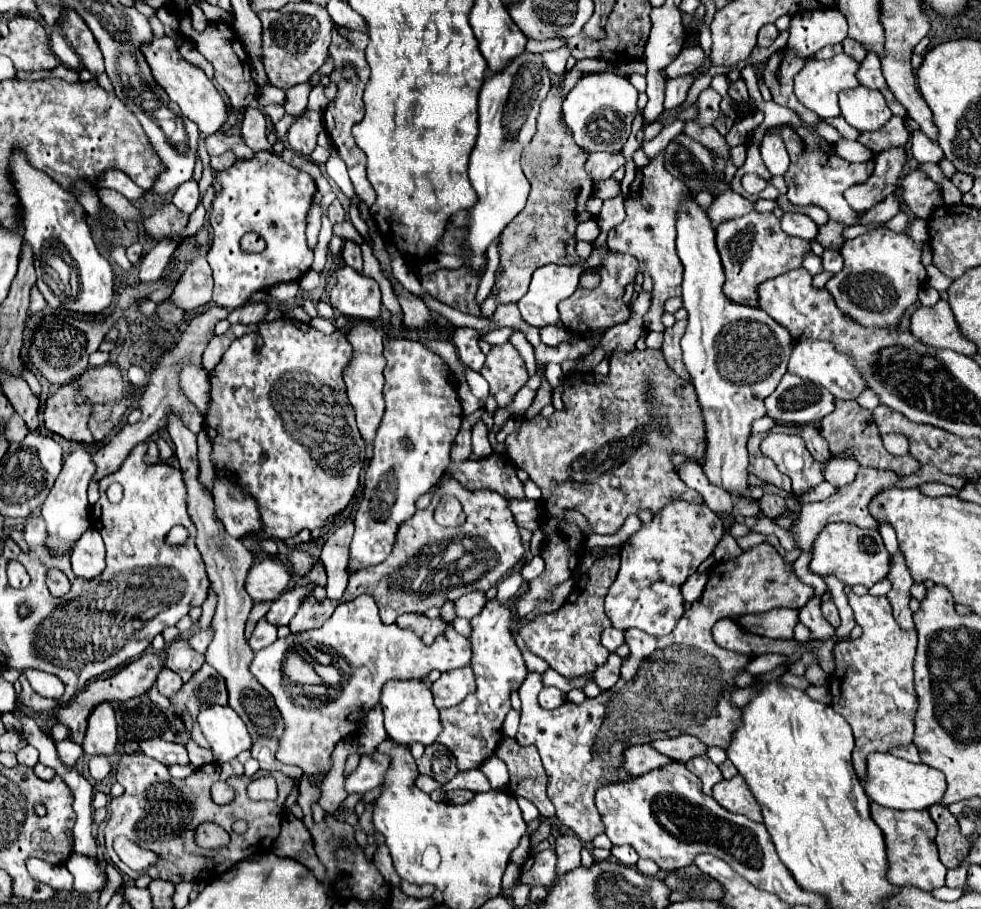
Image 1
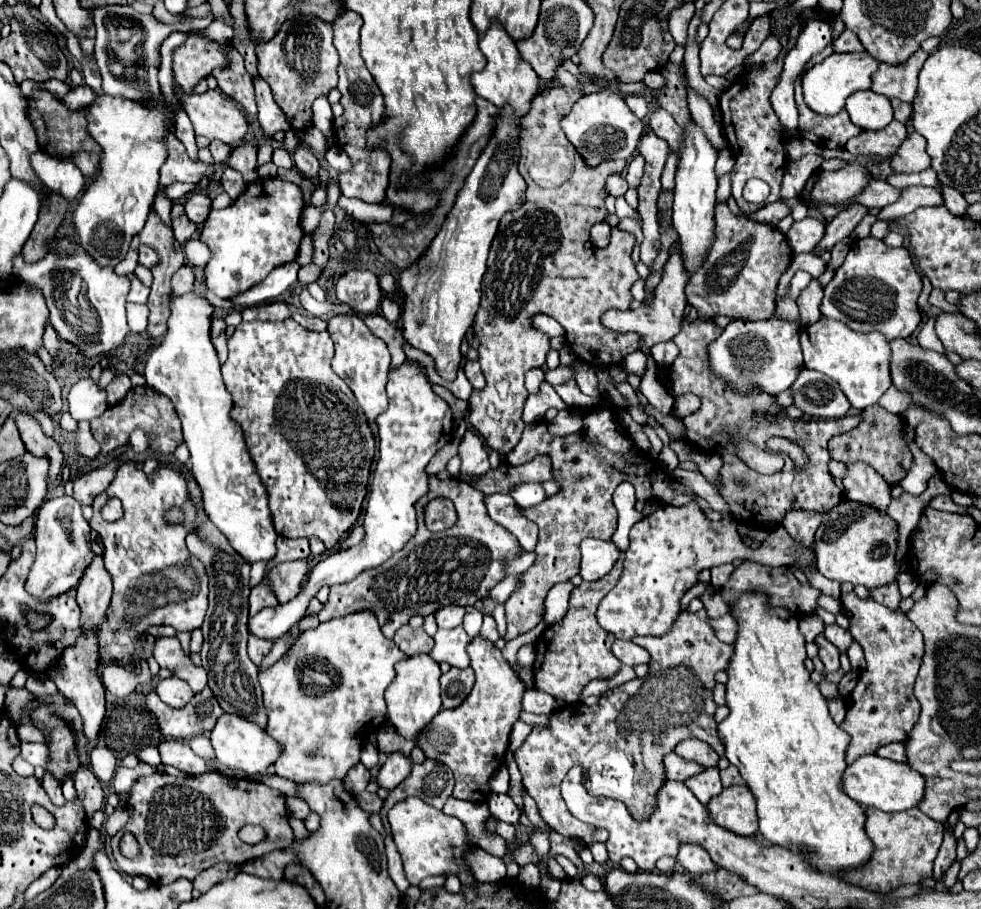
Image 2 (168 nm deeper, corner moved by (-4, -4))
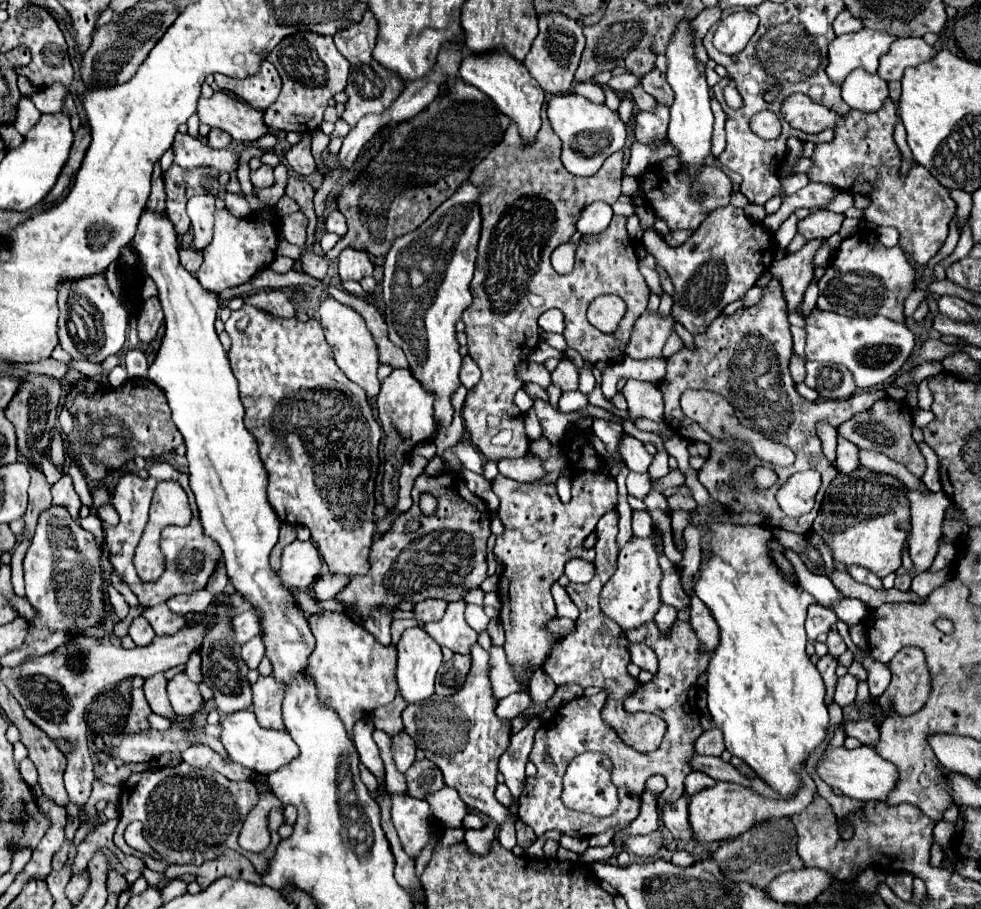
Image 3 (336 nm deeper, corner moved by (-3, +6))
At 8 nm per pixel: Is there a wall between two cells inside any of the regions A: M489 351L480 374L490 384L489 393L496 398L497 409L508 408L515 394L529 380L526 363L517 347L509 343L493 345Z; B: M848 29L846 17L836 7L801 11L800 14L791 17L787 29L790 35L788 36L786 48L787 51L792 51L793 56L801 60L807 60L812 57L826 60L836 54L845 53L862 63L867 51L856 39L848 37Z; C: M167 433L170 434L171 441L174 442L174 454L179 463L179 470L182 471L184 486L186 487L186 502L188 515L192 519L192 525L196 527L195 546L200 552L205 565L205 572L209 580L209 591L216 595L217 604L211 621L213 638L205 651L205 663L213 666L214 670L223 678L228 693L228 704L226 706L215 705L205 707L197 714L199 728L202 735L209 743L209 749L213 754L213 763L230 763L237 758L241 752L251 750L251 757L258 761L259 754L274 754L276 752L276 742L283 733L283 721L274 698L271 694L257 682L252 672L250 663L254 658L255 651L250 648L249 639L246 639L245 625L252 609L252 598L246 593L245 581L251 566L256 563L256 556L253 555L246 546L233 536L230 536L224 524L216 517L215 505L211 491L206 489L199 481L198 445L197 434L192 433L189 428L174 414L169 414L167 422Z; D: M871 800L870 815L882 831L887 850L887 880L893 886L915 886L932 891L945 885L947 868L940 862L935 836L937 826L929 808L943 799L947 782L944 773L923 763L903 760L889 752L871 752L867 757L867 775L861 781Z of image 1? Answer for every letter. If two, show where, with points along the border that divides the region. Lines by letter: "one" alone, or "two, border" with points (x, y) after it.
A: one
B: two, border (847, 37), (837, 43), (826, 45), (814, 56)
C: two, border (226, 705), (235, 712), (247, 727), (247, 731), (252, 738), (251, 749)
D: two, border (871, 802), (874, 801), (893, 809), (928, 809)

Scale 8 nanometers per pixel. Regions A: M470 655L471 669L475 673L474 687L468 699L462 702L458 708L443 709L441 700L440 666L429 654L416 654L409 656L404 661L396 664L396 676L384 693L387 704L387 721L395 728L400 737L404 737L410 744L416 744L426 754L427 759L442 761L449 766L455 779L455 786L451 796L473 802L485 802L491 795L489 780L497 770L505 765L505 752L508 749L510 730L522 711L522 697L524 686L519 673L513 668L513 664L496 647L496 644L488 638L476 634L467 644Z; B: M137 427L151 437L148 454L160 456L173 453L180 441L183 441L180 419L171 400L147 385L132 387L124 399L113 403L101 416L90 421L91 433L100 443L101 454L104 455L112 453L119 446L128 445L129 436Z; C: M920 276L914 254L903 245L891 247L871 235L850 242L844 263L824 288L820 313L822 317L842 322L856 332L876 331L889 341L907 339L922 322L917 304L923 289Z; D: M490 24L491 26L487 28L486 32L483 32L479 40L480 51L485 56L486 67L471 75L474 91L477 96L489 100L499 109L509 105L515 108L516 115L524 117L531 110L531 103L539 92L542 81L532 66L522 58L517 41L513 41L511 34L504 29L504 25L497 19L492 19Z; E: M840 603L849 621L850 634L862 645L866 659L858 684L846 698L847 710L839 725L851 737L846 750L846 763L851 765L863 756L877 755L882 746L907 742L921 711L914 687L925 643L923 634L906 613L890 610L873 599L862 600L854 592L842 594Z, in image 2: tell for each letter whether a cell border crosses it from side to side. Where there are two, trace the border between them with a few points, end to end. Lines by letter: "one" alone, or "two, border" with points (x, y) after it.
A: two, border (442, 708), (419, 734), (416, 743)
B: one
C: one
D: one
E: one

